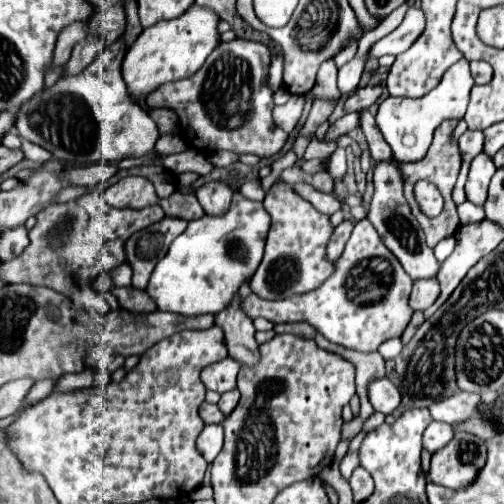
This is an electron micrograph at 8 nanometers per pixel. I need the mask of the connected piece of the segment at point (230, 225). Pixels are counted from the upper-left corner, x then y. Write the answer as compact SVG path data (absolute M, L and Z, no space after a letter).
M236 191L224 215L204 215L188 223L186 231L176 237L168 253L156 265L146 293L156 301L160 311L172 311L184 317L220 313L220 309L230 305L242 283L248 283L256 273L268 229L270 215L264 205Z

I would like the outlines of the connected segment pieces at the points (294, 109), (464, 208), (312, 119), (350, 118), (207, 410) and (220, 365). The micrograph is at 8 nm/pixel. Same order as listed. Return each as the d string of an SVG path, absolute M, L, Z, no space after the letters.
M290 95L290 99L284 105L274 107L276 125L282 127L286 133L290 133L302 115L302 107L304 107L304 97L302 95Z
M464 201L462 205L458 205L458 215L460 215L460 223L474 223L484 219L484 207L482 205L474 205L470 201Z
M316 99L314 105L312 105L312 109L310 109L308 121L306 121L306 125L302 127L300 135L304 135L304 133L314 133L320 123L328 121L328 117L332 115L336 103L338 103L336 99Z
M346 113L344 117L340 117L334 125L330 125L328 133L324 135L324 141L332 141L340 135L346 135L348 131L352 131L354 127L358 127L358 121L356 121L356 113Z
M206 401L200 405L200 417L204 423L222 423L224 421L224 415L218 409L218 405L212 405Z
M226 357L226 359L222 359L222 361L214 363L214 365L208 365L200 373L200 379L206 385L206 389L226 393L226 391L236 387L238 371L240 371L240 365L236 361L232 361L230 357Z

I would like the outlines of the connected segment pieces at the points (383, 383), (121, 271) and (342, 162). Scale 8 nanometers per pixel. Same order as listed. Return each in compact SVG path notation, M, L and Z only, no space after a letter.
M388 377L372 379L368 383L368 399L376 411L384 415L392 415L400 405L400 391Z
M122 263L120 267L110 271L110 277L116 283L116 287L128 287L132 281L132 267L128 263Z
M342 147L332 153L330 165L328 165L328 173L330 173L334 179L338 179L338 177L342 177L342 175L346 173L346 153L344 153Z

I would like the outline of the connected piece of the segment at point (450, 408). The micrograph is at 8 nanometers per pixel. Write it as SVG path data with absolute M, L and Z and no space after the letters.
M456 393L444 401L432 403L428 409L434 421L444 421L444 423L454 425L458 421L464 421L472 413L476 413L478 407L480 407L480 395Z

